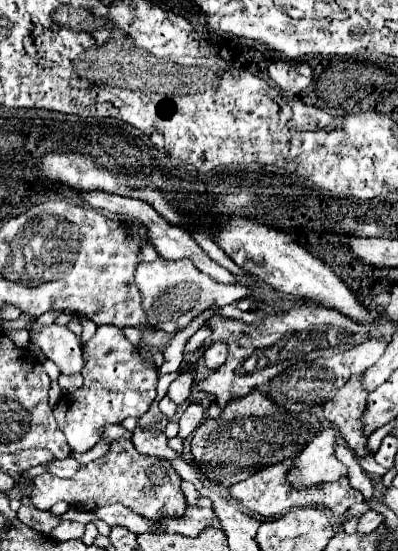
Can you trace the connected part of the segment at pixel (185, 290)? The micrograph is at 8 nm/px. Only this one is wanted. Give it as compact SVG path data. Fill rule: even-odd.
M156 259L154 263L140 263L134 273L136 287L142 295L142 309L146 313L148 323L154 329L162 331L178 331L190 325L194 317L204 313L212 307L224 307L234 301L240 301L242 297L248 297L248 287L242 283L236 285L224 285L212 281L208 275L200 273L188 259L182 261L166 261Z

